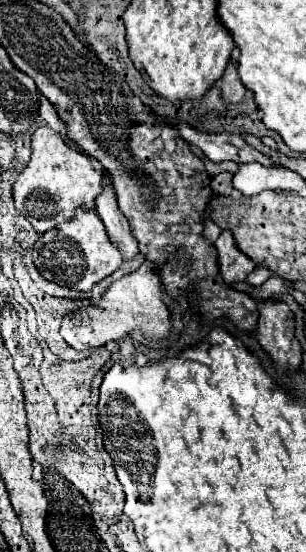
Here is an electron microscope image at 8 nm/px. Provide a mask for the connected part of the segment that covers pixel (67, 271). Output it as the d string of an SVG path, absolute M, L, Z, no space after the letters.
M77 210L77 218L73 222L67 222L65 226L59 226L57 230L45 232L33 246L33 264L39 270L41 276L45 276L49 282L55 282L59 286L89 292L97 282L111 276L121 266L121 254L117 254L117 246L109 242L109 236L105 234L105 226L101 218L95 214L95 210Z

